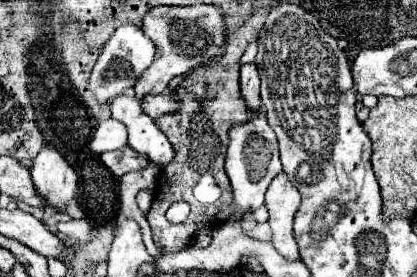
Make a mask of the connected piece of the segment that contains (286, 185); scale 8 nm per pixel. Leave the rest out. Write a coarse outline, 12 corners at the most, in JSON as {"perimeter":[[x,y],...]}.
{"perimeter":[[281,172],[265,194],[275,250],[299,258],[293,218],[301,194]]}

